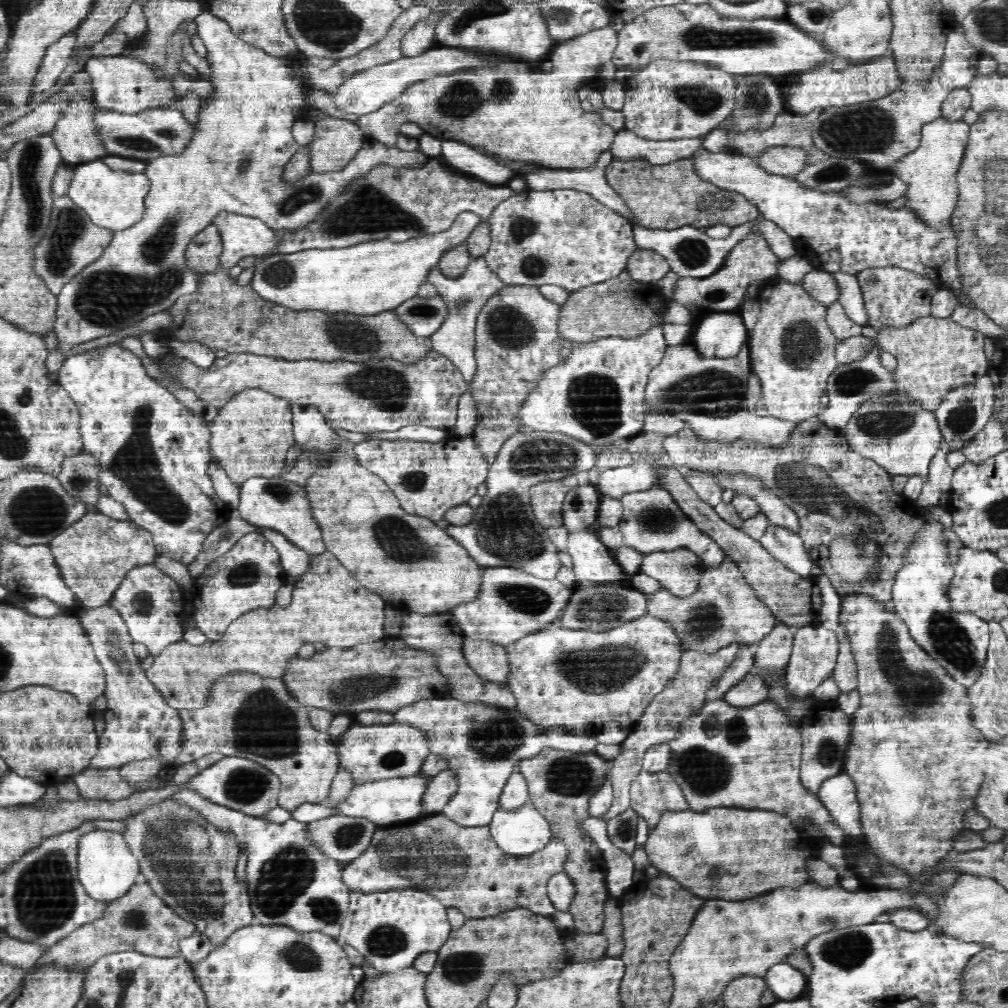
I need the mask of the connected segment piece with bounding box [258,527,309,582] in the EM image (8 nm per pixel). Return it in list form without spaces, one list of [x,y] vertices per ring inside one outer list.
[[[258,527],[258,532],[279,552],[279,559],[287,580],[295,582],[307,571],[309,554],[306,551],[274,529]]]

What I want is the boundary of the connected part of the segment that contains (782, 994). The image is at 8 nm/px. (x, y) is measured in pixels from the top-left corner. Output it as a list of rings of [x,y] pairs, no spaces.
[[[787,962],[774,964],[774,967],[770,967],[764,977],[766,988],[784,1001],[800,998],[807,984],[807,976]]]

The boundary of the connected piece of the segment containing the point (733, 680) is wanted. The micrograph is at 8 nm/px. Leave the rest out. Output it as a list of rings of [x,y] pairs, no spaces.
[[[757,643],[742,644],[740,652],[732,661],[732,664],[722,672],[717,681],[716,688],[712,688],[707,696],[708,701],[723,700],[724,694],[731,690],[739,681],[742,681],[748,673],[755,668],[755,652]]]

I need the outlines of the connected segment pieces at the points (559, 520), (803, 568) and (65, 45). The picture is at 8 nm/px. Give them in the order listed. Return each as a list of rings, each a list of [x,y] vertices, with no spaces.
[[[576,476],[543,481],[529,488],[530,504],[536,520],[545,528],[563,524],[566,493],[578,484]]]
[[[770,523],[758,541],[788,570],[800,578],[813,578],[811,570],[814,562],[810,560],[799,533]]]
[[[76,29],[63,34],[62,38],[59,38],[52,47],[48,48],[45,58],[41,62],[41,68],[34,77],[33,92],[29,102],[34,97],[36,101],[38,94],[48,91],[58,82],[58,76],[64,72],[64,68],[70,63],[74,44],[76,44]]]

